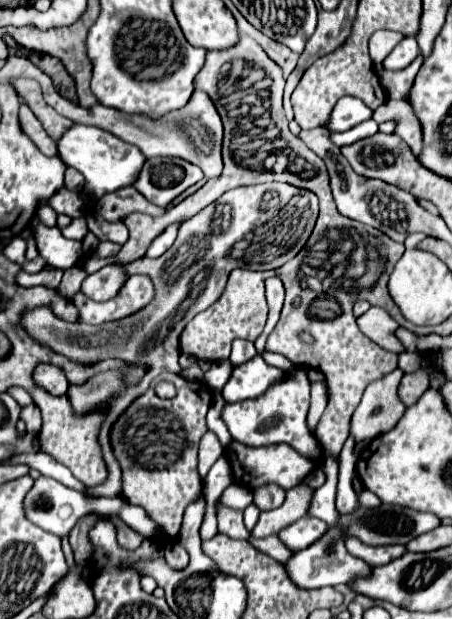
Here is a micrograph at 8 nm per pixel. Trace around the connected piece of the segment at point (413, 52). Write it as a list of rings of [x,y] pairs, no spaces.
[[[405,37],[391,53],[389,57],[383,61],[385,69],[389,71],[401,71],[405,69],[407,65],[411,65],[419,55],[419,47],[417,47],[417,41],[415,37]]]

